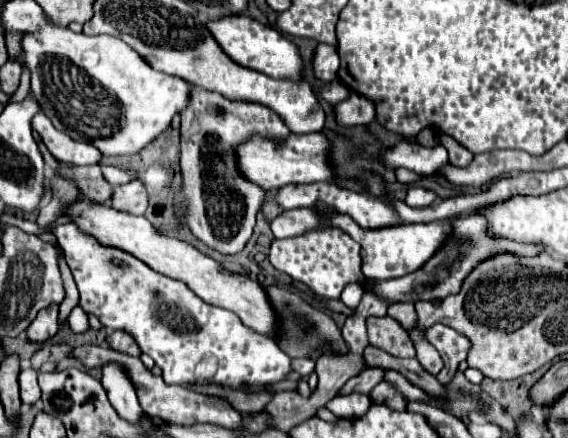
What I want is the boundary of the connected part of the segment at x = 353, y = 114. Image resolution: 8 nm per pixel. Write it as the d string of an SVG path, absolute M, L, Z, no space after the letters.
M351 92L347 100L335 104L335 120L339 126L353 128L359 124L371 124L373 118L373 104L355 92Z

